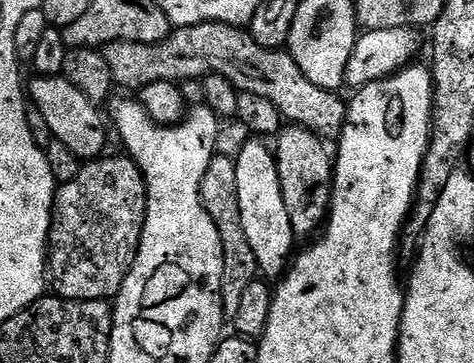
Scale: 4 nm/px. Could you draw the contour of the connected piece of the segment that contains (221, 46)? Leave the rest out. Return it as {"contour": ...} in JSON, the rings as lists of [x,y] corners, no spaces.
{"contour":[[[202,23],[201,25],[189,25],[188,27],[176,27],[169,37],[165,37],[160,43],[134,43],[133,41],[121,41],[112,43],[106,48],[105,54],[116,84],[122,87],[136,87],[142,89],[154,83],[178,83],[184,81],[203,81],[207,76],[217,74],[229,78],[234,84],[240,82],[239,75],[243,78],[242,90],[252,91],[269,101],[273,101],[283,114],[288,124],[307,127],[322,135],[324,139],[334,140],[343,134],[343,125],[347,121],[348,104],[343,103],[342,94],[321,89],[321,85],[315,85],[309,81],[297,65],[297,61],[286,50],[262,48],[257,43],[250,30],[243,27],[234,27],[228,23]]]}

